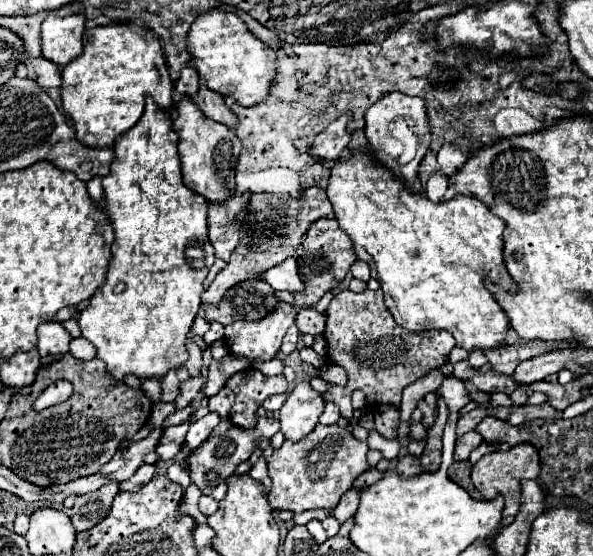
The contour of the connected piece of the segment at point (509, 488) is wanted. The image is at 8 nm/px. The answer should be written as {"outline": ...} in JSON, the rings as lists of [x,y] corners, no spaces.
{"outline":[[[520,443],[512,447],[510,451],[494,451],[484,455],[474,467],[472,467],[472,483],[474,487],[482,493],[486,501],[496,499],[498,495],[504,497],[504,511],[502,511],[502,521],[500,525],[510,525],[514,521],[518,507],[520,507],[520,481],[522,479],[536,479],[540,473],[540,457],[534,447],[528,443]]]}

